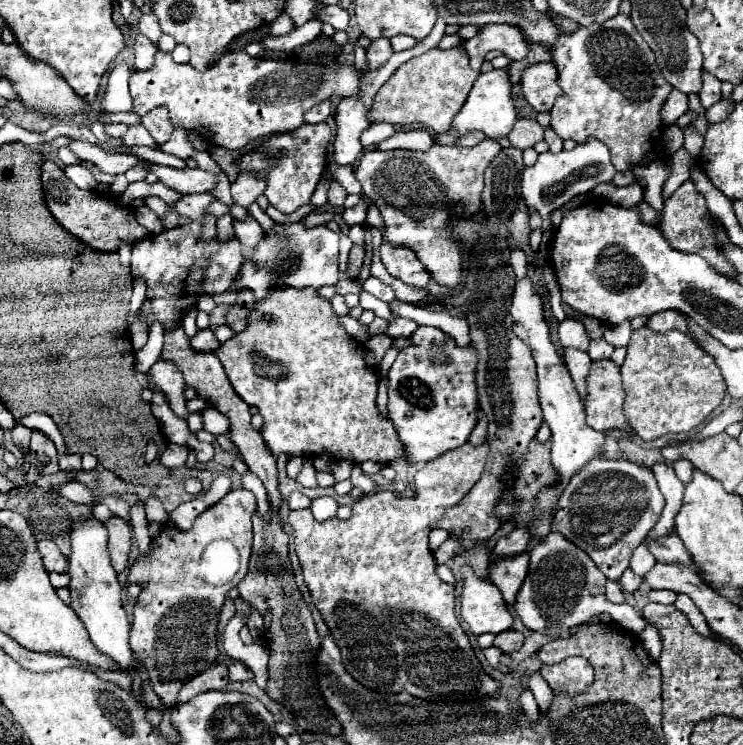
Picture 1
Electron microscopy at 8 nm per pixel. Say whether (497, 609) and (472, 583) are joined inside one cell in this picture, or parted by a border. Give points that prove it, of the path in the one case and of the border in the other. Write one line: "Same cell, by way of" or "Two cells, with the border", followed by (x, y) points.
Same cell, by way of (493, 608)

